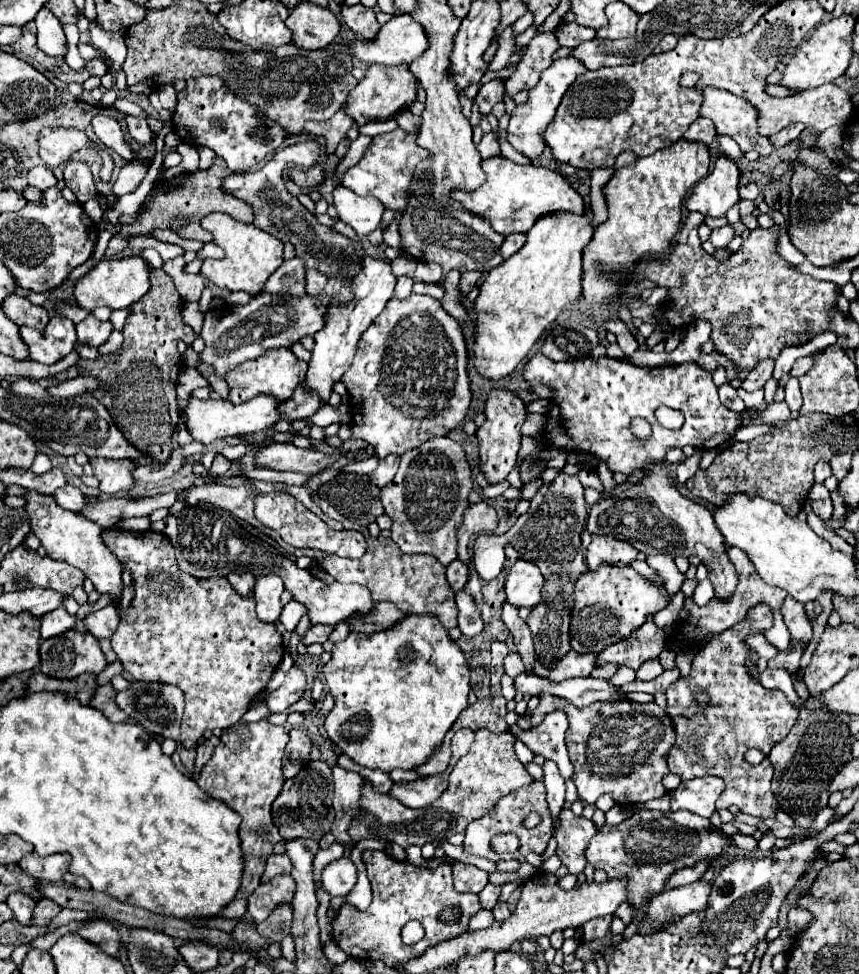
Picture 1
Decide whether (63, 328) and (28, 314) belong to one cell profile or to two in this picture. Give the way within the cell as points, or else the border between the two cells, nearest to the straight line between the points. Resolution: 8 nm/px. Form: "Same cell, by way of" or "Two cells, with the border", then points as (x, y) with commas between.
Two cells, with the border (19, 328), (26, 326), (43, 331), (48, 326), (48, 323), (51, 321), (51, 319)

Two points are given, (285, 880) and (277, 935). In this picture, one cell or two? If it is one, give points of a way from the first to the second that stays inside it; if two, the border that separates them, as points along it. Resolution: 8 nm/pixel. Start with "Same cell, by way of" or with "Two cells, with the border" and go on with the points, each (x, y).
Two cells, with the border (256, 924), (260, 924), (262, 923), (262, 921), (265, 921), (272, 914), (272, 911), (274, 911), (274, 909), (278, 905), (284, 903), (291, 903)

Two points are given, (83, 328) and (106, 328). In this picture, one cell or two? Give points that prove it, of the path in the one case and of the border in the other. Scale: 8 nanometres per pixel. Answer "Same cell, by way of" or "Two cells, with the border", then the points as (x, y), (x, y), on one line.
Same cell, by way of (97, 335)

